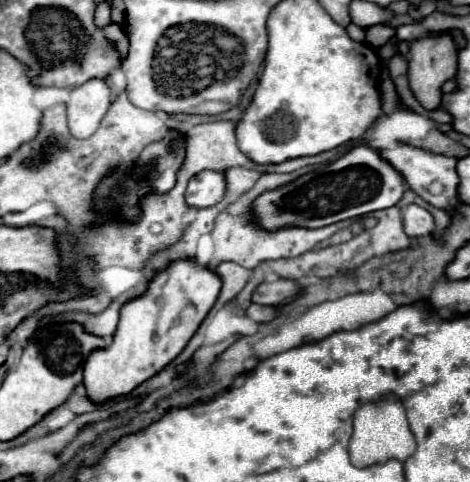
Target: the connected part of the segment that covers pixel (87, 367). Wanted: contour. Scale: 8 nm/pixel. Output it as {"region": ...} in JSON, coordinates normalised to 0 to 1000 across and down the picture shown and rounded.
{"region":[[[383,535],[336,560],[302,614],[255,639],[255,668],[238,714],[196,726],[179,755],[179,801],[196,834],[277,817],[294,797],[336,776],[366,751],[421,685],[472,598],[468,573],[413,535]]]}

